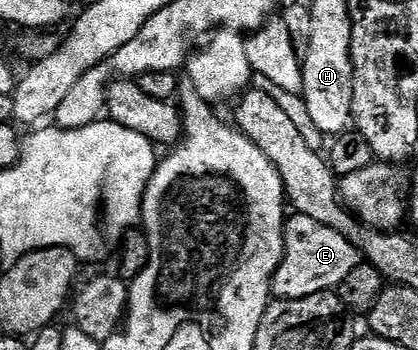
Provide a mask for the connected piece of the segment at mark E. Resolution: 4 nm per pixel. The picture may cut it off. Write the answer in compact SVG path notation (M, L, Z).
M300 215L290 218L283 225L283 252L280 263L273 270L272 296L290 301L344 286L348 275L359 263L359 250L346 237L339 235L339 231L323 227L323 223L315 223L315 219Z

